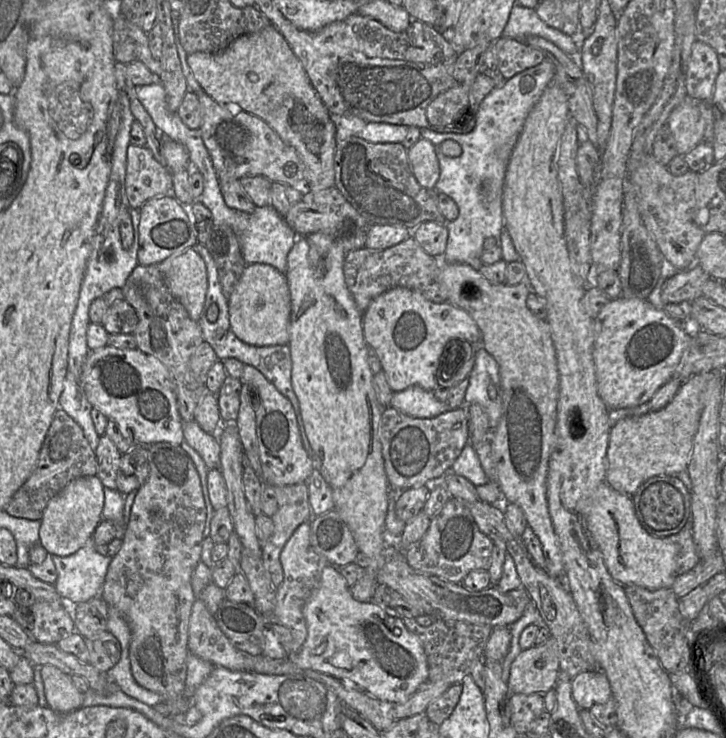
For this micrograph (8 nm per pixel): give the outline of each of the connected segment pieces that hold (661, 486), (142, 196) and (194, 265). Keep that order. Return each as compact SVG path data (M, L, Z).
M655 476L632 495L636 517L647 533L658 538L677 534L691 516L690 494L676 476Z
M130 144L127 149L125 194L132 209L149 199L172 193L172 173L146 147Z
M190 247L156 266L170 293L182 304L189 317L198 321L208 287L206 266L198 252Z

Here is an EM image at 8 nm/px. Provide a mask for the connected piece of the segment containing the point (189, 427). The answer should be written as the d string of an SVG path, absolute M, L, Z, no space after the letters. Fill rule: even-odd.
M183 421L182 429L184 440L203 459L207 469L219 469L221 472L219 441L204 432L195 421Z

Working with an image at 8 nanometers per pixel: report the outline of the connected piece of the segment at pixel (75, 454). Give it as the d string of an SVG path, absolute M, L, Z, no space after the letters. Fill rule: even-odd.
M58 407L46 433L37 464L29 478L15 492L4 511L9 515L30 520L41 520L50 499L71 480L97 474L97 458L81 426Z

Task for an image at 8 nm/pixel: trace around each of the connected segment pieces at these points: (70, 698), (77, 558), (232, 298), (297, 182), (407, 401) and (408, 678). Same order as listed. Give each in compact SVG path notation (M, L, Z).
M53 665L40 667L47 707L68 713L82 707L83 693L74 685L69 675Z
M92 536L73 554L51 557L57 571L54 586L66 603L77 604L100 596L112 556L98 553Z
M246 265L228 297L230 331L254 346L286 345L289 341L291 300L285 275L271 265Z
M203 90L196 93L200 103L202 124L200 131L204 144L212 159L219 180L241 179L245 176L261 175L271 182L281 182L307 192L304 178L304 164L293 147L285 143L280 136L261 118L232 106L220 104Z
M419 386L394 392L390 406L413 418L434 418L451 410L447 402L441 402L435 397L433 391Z
M331 564L324 567L319 586L305 603L303 614L307 637L298 651L288 655L289 660L299 669L329 674L393 705L406 702L428 679L427 659L419 638L406 629L400 617L389 614L376 603L363 603L354 599L340 573L340 567Z

